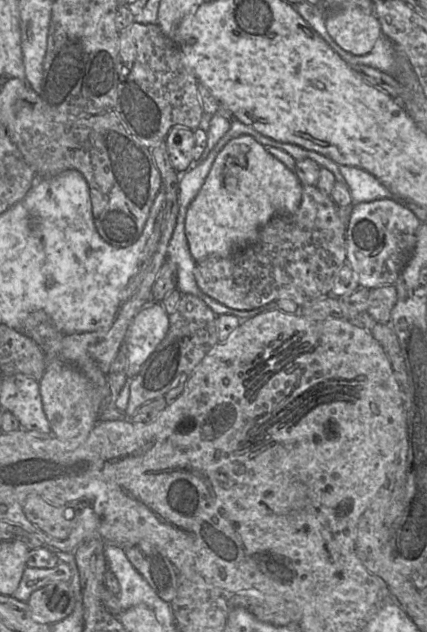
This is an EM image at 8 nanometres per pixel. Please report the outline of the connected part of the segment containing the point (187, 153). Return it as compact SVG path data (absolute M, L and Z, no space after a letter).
M182 126L173 127L168 132L165 143L173 169L179 174L189 170L193 164L194 130Z

